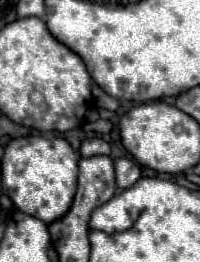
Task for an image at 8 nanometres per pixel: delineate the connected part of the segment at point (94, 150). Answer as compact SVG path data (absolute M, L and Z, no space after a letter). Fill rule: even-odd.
M93 137L93 139L85 139L85 141L81 143L81 149L79 149L79 153L81 153L81 157L109 155L109 153L111 153L111 147L109 147L109 143L107 143L107 141Z

